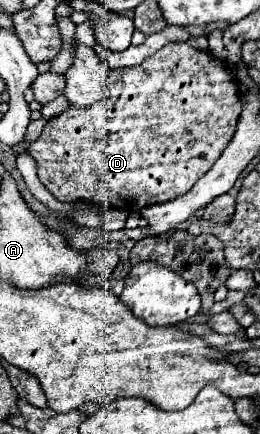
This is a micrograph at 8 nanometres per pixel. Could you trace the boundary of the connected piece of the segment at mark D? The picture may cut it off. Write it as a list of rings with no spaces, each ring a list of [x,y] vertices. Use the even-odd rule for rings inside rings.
[[[168,43],[166,47],[162,47],[162,51],[148,57],[144,63],[120,71],[120,75],[118,75],[118,97],[114,95],[114,97],[100,99],[98,103],[94,103],[90,107],[68,107],[64,113],[48,119],[42,135],[34,143],[30,143],[28,153],[36,161],[40,183],[58,201],[94,201],[94,203],[102,203],[104,207],[122,209],[126,213],[132,213],[132,211],[140,211],[144,207],[164,203],[168,199],[176,199],[178,195],[188,193],[192,189],[192,185],[216,163],[216,159],[222,155],[222,151],[230,143],[230,139],[234,135],[234,129],[236,129],[236,121],[240,117],[240,111],[242,111],[242,105],[240,105],[240,99],[238,99],[236,77],[224,67],[224,63],[220,59],[212,57],[208,51],[192,49],[186,43]]]

